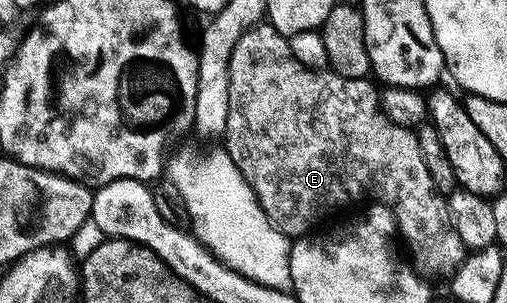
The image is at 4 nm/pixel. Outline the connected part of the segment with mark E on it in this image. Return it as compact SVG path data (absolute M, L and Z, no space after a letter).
M261 22L254 25L242 38L238 38L238 46L234 46L234 54L230 54L230 106L226 110L226 126L222 133L222 147L230 154L234 166L246 178L250 190L258 198L262 210L270 218L270 222L279 232L283 232L289 238L299 238L307 236L313 231L312 228L327 212L332 212L335 208L344 208L351 200L356 200L359 196L369 196L369 201L384 204L394 214L396 227L399 235L408 243L407 255L410 263L421 276L433 278L432 276L444 276L451 278L458 270L458 266L463 262L466 249L462 238L458 238L458 230L452 225L452 212L448 209L448 201L445 193L439 192L434 184L434 178L430 176L430 170L426 168L426 162L420 149L419 135L409 125L399 124L388 117L382 107L382 96L377 85L371 79L355 80L354 78L342 78L337 72L331 70L321 70L318 68L308 68L294 54L288 45L288 36L280 33L268 22Z

